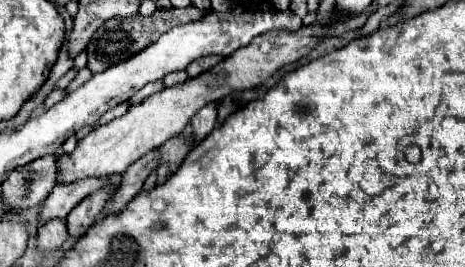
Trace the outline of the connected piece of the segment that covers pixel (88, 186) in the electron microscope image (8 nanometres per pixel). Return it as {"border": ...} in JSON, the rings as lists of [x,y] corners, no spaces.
{"border":[[[115,175],[109,177],[89,177],[89,179],[77,179],[73,183],[57,183],[53,187],[53,191],[49,193],[45,205],[41,207],[39,213],[39,221],[45,223],[49,219],[65,219],[69,215],[69,211],[79,205],[85,197],[89,197],[93,191],[105,189],[113,185]]]}

